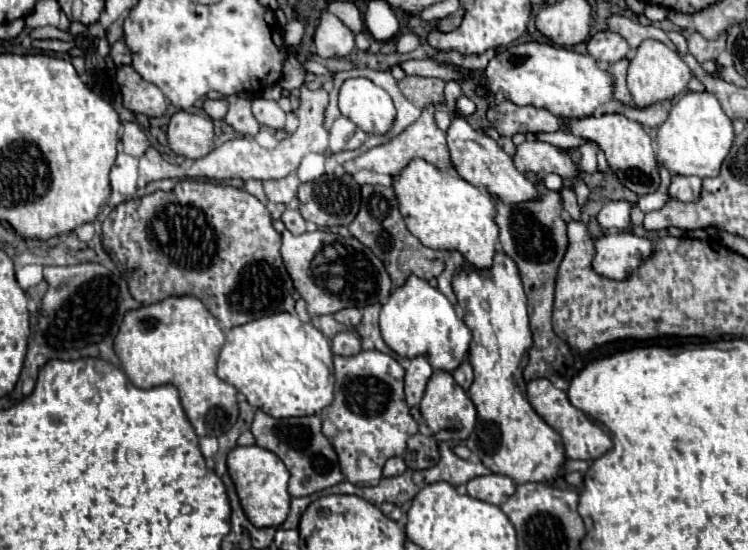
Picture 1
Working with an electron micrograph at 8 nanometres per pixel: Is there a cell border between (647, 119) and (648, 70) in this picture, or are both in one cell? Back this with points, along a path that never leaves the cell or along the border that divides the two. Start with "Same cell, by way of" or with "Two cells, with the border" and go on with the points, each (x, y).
Two cells, with the border (633, 104), (636, 107), (647, 107), (648, 105), (651, 105), (652, 103), (657, 103), (658, 101), (674, 101)

